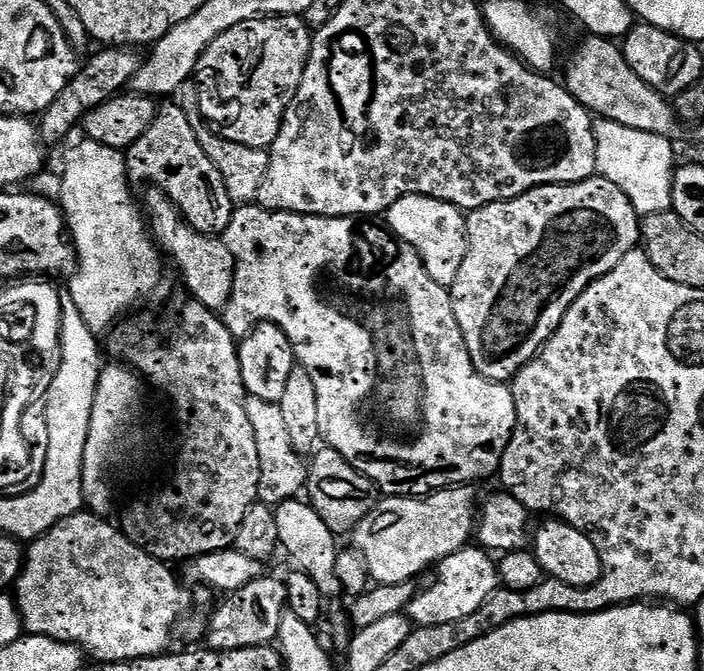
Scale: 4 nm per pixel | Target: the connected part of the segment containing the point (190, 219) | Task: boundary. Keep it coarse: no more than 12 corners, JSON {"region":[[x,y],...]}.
{"region":[[175,102],[126,150],[129,181],[164,191],[219,237],[234,205]]}

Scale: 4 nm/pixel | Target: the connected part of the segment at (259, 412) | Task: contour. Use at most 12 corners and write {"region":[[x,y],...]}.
{"region":[[247,397],[260,476],[257,499],[274,508],[308,478],[289,445],[280,406]]}

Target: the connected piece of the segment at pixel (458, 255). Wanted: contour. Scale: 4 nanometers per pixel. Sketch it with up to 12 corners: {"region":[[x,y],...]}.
{"region":[[403,196],[386,224],[451,289],[468,249],[465,213]]}

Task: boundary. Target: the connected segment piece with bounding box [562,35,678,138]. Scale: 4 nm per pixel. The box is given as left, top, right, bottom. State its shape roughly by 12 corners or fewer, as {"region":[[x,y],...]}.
{"region":[[594,35],[569,58],[570,95],[597,117],[675,137],[661,92]]}

